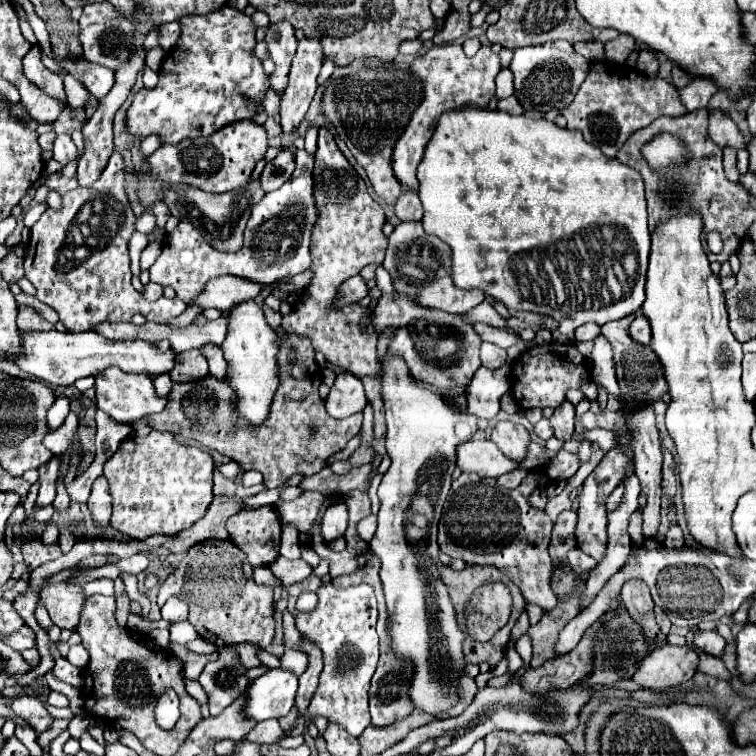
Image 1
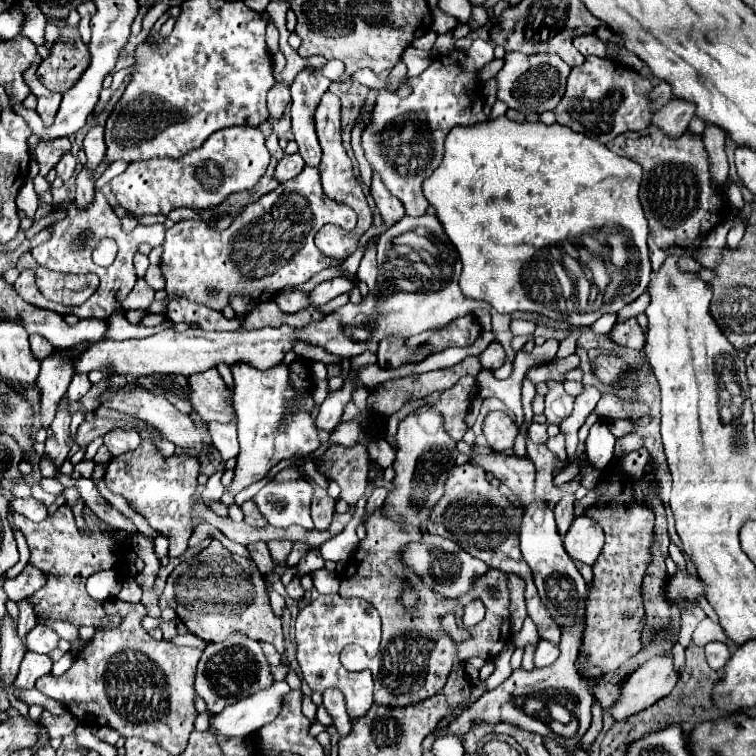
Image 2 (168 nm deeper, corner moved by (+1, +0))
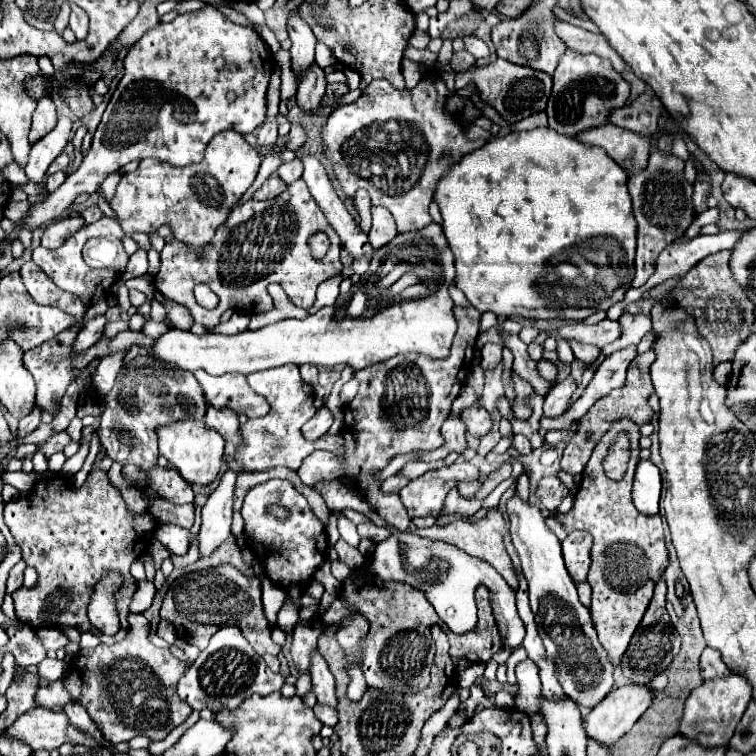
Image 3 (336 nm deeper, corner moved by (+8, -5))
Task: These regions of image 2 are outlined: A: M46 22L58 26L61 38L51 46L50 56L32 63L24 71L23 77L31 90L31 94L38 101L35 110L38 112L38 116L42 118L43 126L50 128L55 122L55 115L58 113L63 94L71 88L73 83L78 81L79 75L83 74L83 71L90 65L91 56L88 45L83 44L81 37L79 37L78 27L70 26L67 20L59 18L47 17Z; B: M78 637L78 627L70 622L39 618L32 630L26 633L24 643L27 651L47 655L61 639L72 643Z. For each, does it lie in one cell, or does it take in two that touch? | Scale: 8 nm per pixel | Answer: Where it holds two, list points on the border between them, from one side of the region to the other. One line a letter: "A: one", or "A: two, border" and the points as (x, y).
A: two, border (40, 60), (35, 70), (36, 76), (46, 86), (62, 95)
B: two, border (38, 623), (49, 627), (60, 639)

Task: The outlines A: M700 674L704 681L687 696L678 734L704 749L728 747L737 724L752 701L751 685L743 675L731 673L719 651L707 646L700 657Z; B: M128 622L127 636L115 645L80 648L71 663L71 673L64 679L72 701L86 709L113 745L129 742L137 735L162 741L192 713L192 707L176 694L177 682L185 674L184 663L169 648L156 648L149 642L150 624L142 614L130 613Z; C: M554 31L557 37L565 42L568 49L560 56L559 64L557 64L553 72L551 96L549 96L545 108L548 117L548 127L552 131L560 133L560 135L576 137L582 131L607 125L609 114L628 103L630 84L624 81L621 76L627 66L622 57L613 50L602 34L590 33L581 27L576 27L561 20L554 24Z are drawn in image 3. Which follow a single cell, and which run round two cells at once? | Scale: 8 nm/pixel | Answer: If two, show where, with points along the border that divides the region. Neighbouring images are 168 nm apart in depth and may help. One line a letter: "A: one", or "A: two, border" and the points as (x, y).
A: two, border (731, 673), (727, 676), (704, 680)
B: one
C: two, border (568, 48), (573, 48), (582, 53), (592, 52), (598, 56), (603, 56), (620, 74)

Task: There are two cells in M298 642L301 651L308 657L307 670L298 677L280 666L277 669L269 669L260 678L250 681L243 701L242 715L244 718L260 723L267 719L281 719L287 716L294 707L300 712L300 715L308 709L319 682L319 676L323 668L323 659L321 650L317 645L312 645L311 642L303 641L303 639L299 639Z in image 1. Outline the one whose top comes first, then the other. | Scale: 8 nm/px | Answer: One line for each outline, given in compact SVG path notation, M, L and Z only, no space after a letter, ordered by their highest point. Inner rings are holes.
M298 641L301 651L308 657L308 668L298 677L298 691L296 691L296 702L294 707L300 712L300 715L308 709L313 698L313 693L317 688L319 676L323 668L323 659L320 648L312 645L309 641Z
M269 669L250 681L245 691L242 715L252 722L281 719L294 708L298 691L298 676L287 669Z

